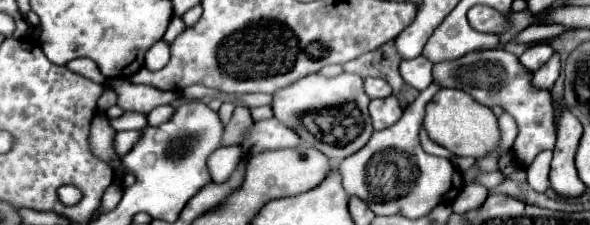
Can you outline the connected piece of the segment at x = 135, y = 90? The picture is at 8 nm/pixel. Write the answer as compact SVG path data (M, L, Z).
M118 78L110 80L108 84L116 90L116 94L118 94L118 106L122 110L126 110L126 112L136 110L136 112L148 114L156 106L172 104L178 98L176 92L164 92L164 90L156 90L152 86L132 84L128 80L118 80Z

